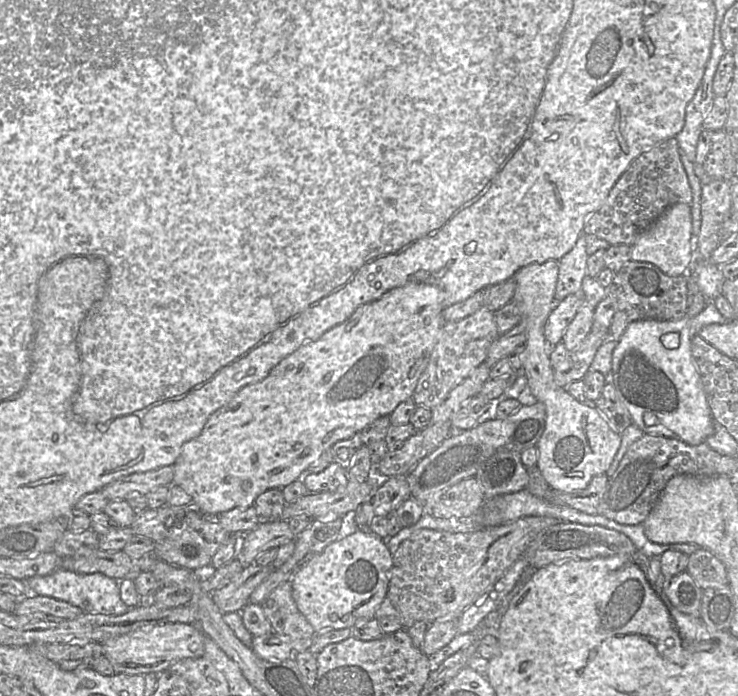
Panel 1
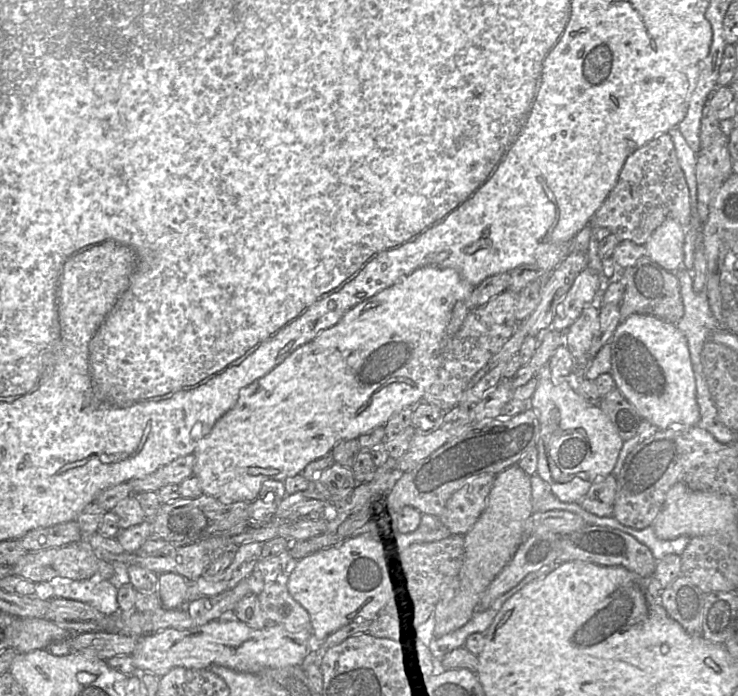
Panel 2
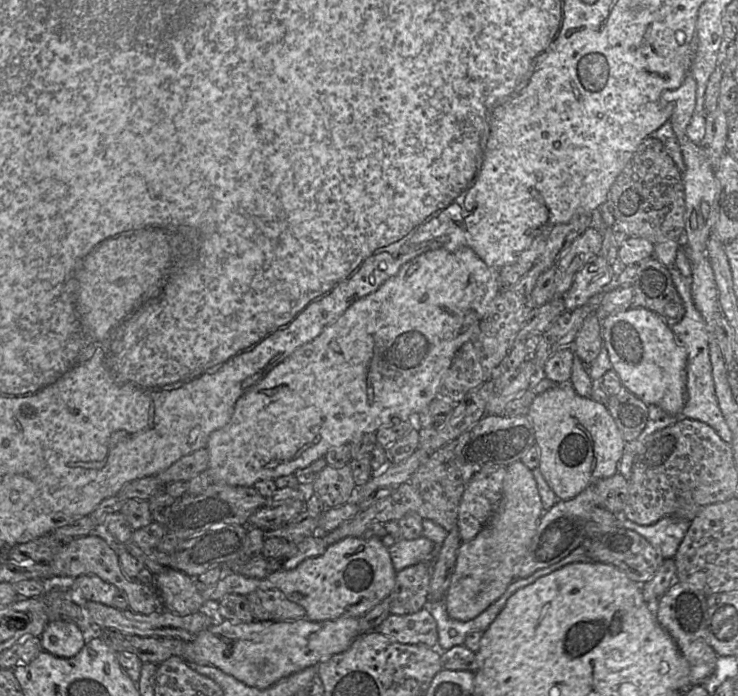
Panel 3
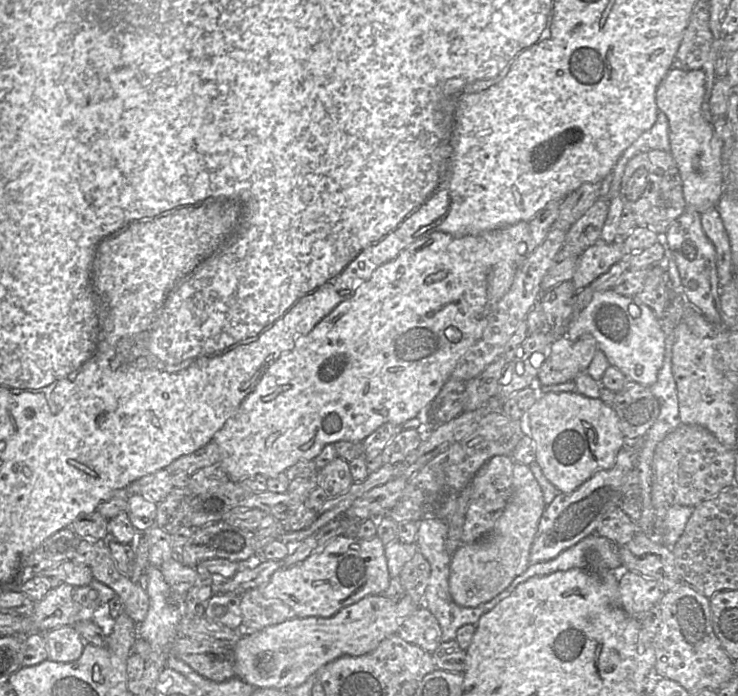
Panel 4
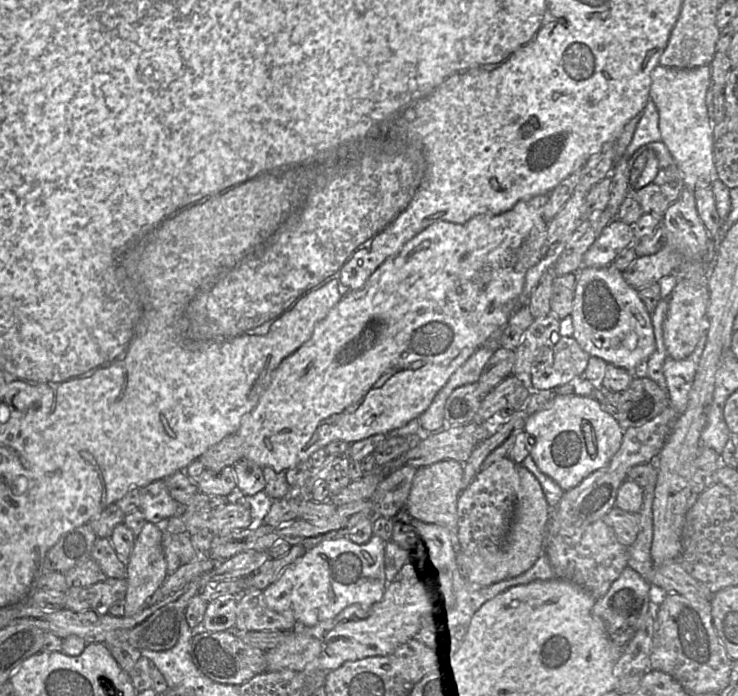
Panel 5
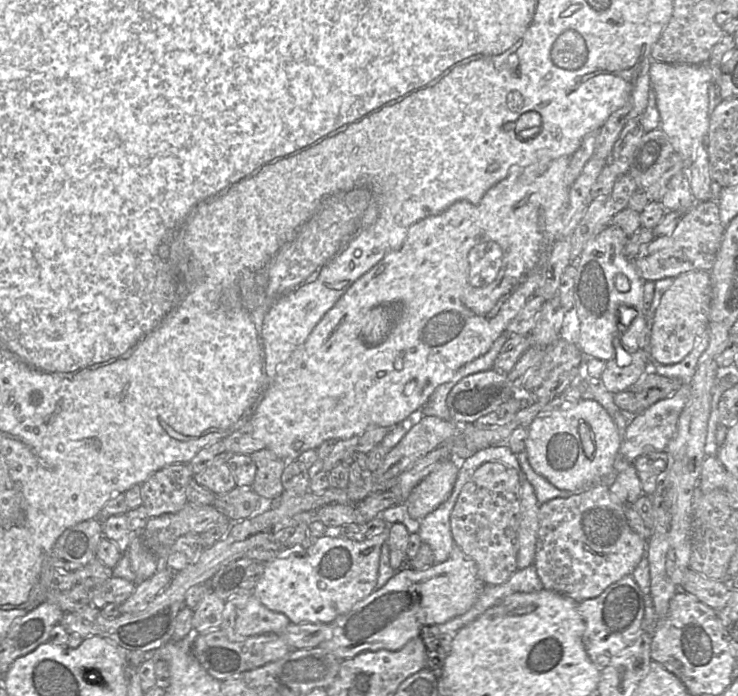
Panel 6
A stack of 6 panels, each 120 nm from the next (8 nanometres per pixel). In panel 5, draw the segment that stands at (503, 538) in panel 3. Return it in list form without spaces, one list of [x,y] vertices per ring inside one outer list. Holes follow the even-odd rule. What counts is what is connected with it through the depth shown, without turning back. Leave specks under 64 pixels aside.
[[[522,464],[518,465],[520,490],[514,517],[505,544],[492,556],[467,556],[456,554],[456,564],[462,577],[471,584],[490,586],[519,576],[529,570],[545,552],[545,529],[552,508],[547,503],[542,486],[537,478]]]

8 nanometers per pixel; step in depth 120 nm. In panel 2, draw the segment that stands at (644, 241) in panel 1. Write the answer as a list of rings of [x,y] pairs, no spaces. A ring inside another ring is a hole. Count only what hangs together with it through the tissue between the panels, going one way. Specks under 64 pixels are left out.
[[[666,219],[648,238],[645,256],[670,272],[682,267],[686,229],[676,220]]]

